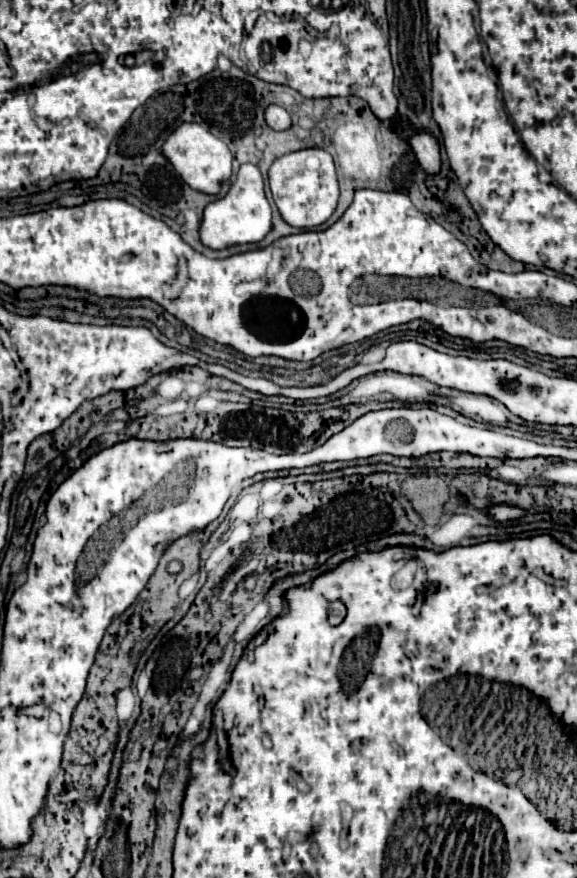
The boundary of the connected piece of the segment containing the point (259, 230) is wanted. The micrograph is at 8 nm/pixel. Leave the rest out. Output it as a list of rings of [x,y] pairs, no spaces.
[[[242,164],[228,194],[204,208],[200,222],[200,242],[212,250],[260,242],[270,232],[270,218],[272,210],[264,194],[264,180],[260,170],[254,164]]]

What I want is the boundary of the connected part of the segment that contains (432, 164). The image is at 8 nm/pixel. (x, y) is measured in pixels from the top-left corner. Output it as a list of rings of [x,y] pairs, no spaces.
[[[414,136],[410,140],[414,144],[414,154],[418,156],[418,162],[426,172],[438,174],[440,172],[440,154],[438,154],[438,142],[432,136]]]

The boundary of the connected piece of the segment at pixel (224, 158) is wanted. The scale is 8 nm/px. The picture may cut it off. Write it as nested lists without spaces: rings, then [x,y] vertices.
[[[185,122],[173,130],[164,142],[162,154],[182,176],[182,180],[200,192],[220,192],[222,184],[228,182],[233,173],[233,155],[228,146],[200,124]]]

